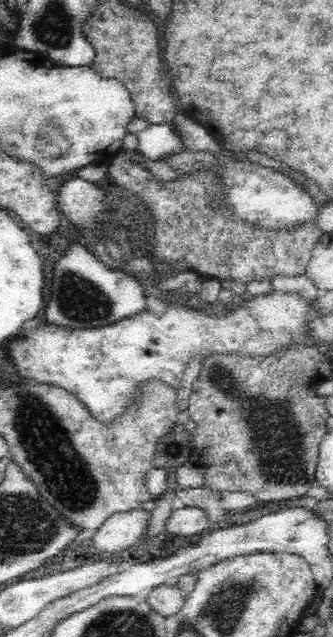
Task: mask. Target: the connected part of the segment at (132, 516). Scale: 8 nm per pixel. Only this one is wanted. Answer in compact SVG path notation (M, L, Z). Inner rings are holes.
M142 508L109 516L92 535L96 552L127 552L144 532L148 513Z

